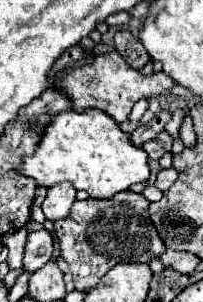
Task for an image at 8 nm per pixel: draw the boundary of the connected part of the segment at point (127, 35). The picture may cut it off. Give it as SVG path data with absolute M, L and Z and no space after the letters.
M118 30L114 36L114 48L118 54L124 58L124 62L132 68L142 68L150 58L148 52L144 50L142 42L138 42L136 36L132 36L130 30Z

